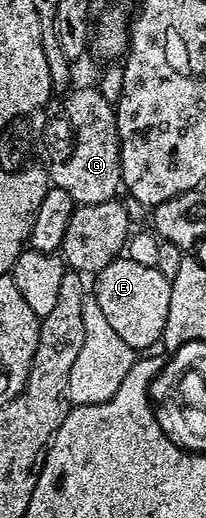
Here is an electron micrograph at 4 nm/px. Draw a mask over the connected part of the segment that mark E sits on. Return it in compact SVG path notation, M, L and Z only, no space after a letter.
M119 257L97 272L95 279L98 280L95 281L94 287L92 283L92 298L100 305L100 313L104 313L108 325L112 325L112 330L124 340L124 345L128 345L136 353L149 352L153 343L158 345L162 341L164 325L168 321L168 301L172 301L171 276L165 275L162 270L161 266L149 267L127 257Z

